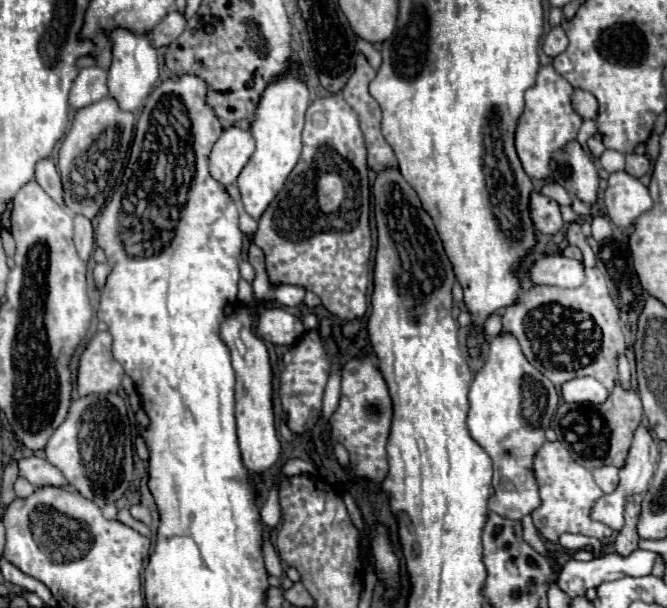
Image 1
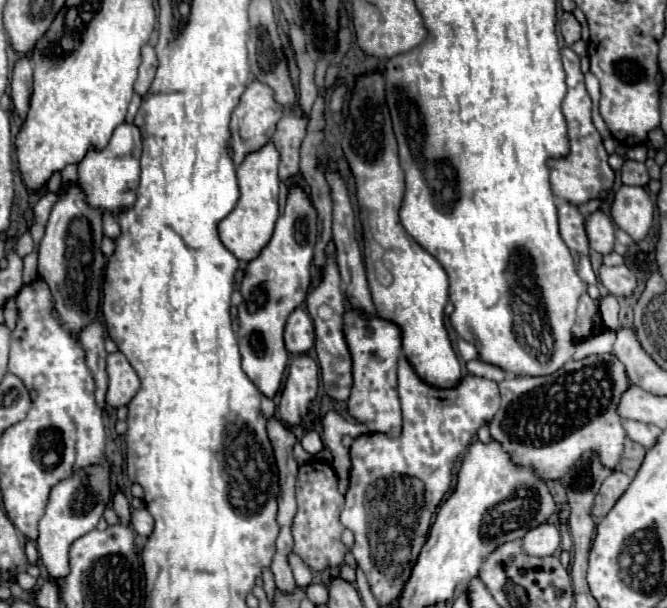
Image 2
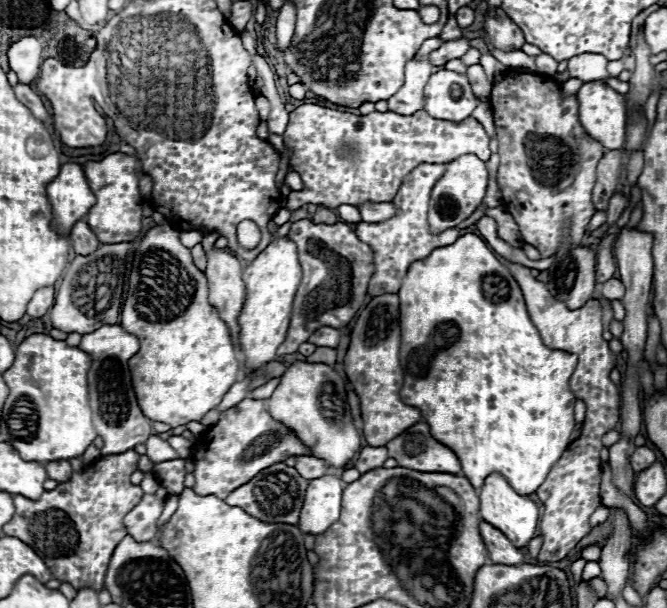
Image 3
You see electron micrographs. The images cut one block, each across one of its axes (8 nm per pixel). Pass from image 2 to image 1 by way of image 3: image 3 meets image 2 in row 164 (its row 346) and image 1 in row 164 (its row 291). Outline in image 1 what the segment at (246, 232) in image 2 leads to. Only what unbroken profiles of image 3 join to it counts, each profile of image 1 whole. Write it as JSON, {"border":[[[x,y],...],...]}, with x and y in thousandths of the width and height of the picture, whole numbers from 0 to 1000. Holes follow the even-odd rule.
{"border":[[[441,95],[435,99],[429,118],[414,125],[414,132],[408,132],[399,141],[399,151],[393,151],[393,164],[387,168],[387,178],[381,184],[381,197],[372,204],[375,220],[384,234],[384,247],[375,257],[366,280],[360,283],[354,303],[363,319],[363,339],[381,362],[393,355],[393,349],[420,316],[432,286],[450,263],[456,184],[462,171],[465,171],[465,151],[459,138],[456,109],[447,95]]]}

